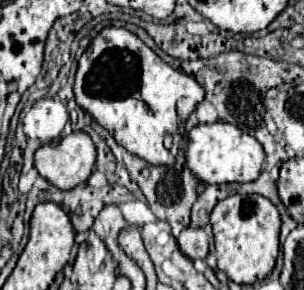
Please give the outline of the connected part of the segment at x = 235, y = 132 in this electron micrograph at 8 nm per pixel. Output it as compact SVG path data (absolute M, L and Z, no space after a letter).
M215 121L211 125L199 123L189 131L187 143L187 165L195 177L203 183L249 183L255 181L261 173L265 153L259 141L239 127L225 121Z

